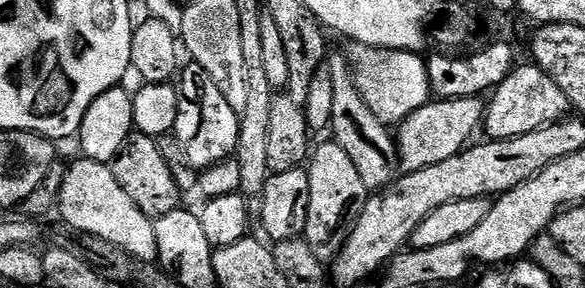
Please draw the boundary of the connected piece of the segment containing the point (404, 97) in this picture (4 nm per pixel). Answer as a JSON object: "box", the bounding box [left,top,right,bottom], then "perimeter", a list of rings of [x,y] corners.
{"box":[344,42,431,126],"perimeter":[[[349,42],[346,47],[344,54],[357,91],[382,124],[399,126],[416,109],[422,108],[431,100],[429,66],[421,54],[407,50],[374,48],[360,42]]]}

